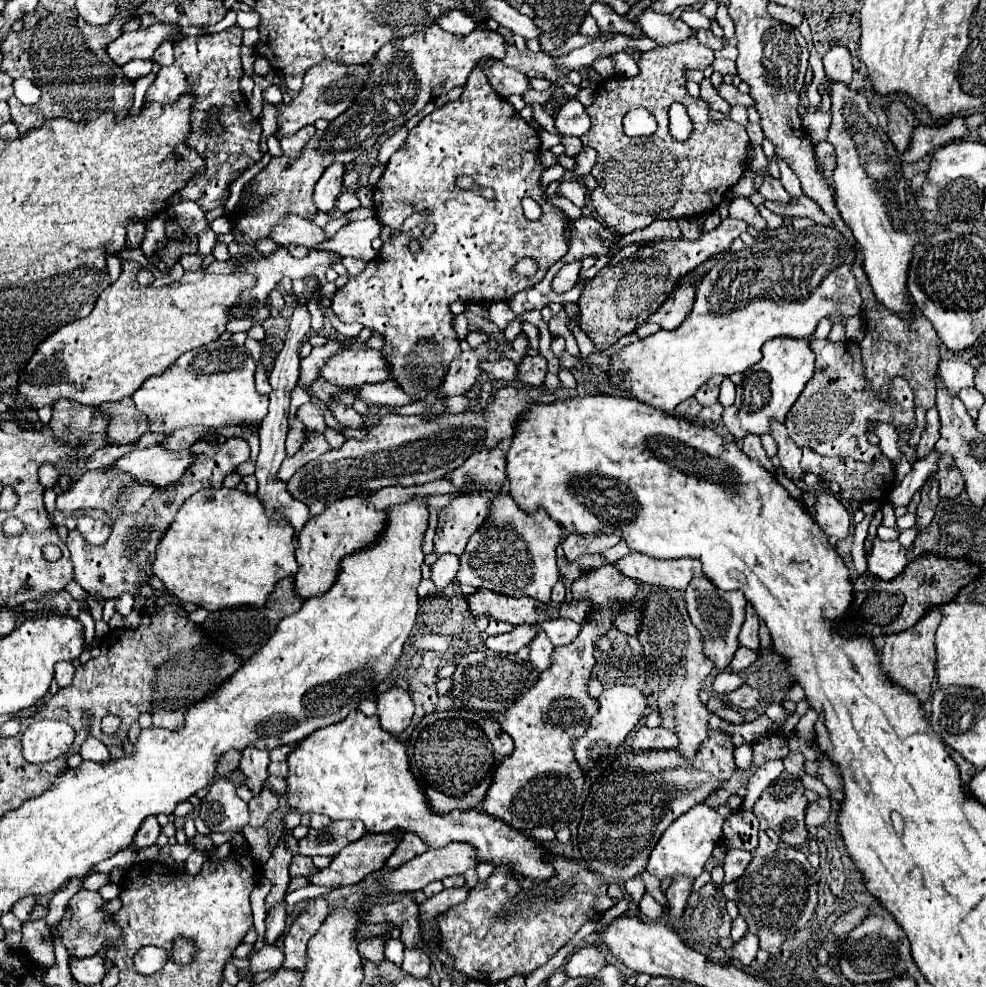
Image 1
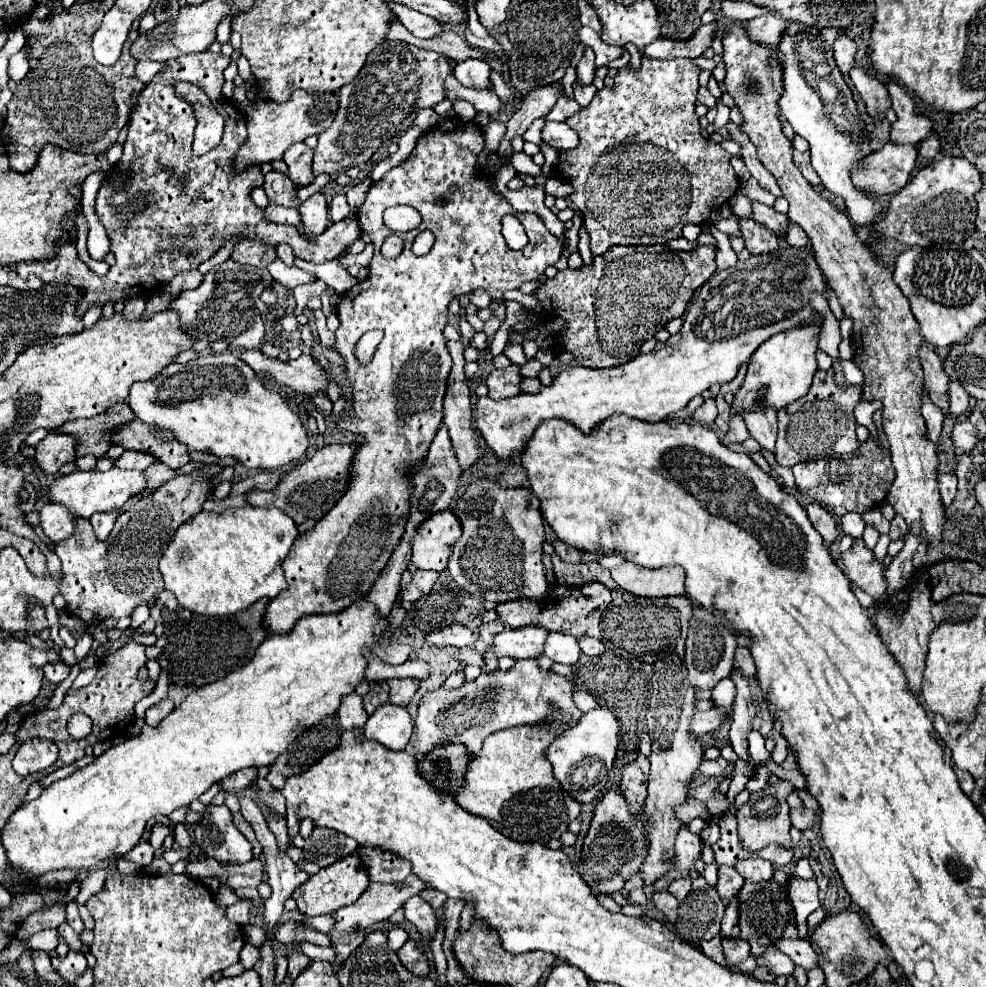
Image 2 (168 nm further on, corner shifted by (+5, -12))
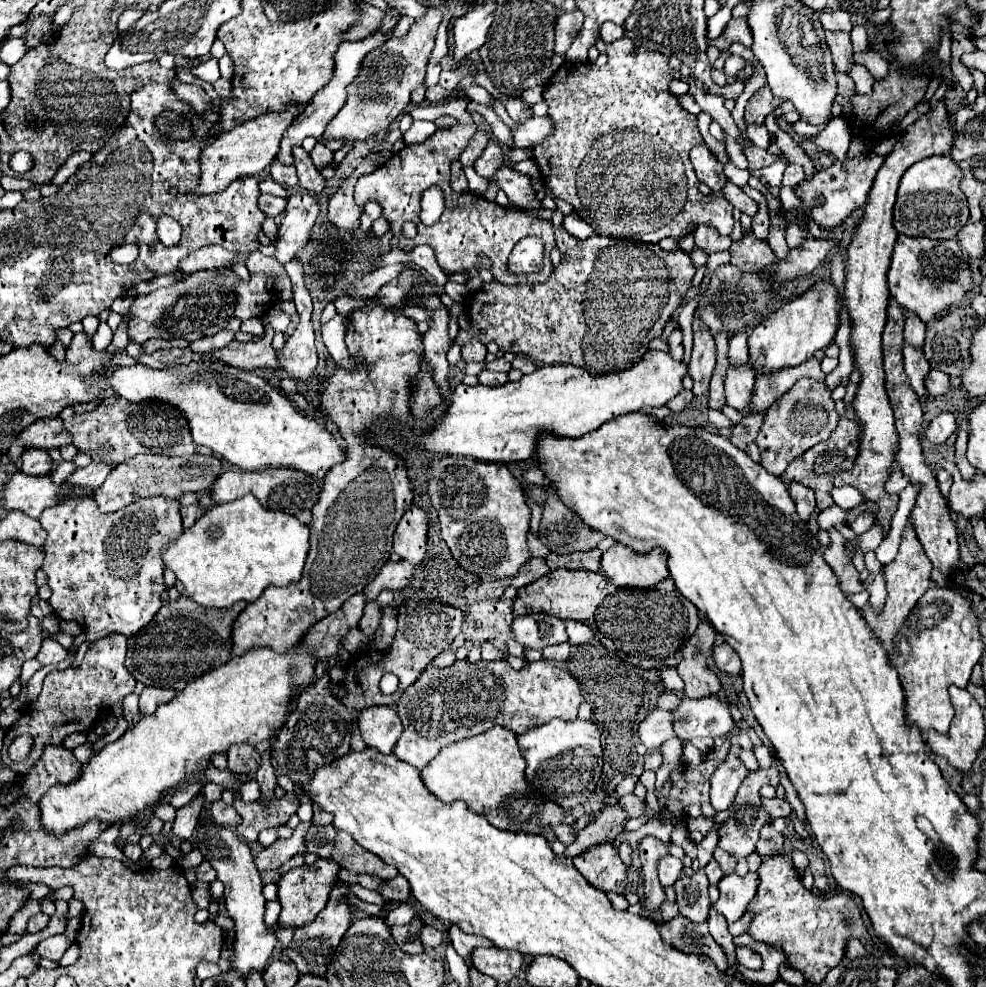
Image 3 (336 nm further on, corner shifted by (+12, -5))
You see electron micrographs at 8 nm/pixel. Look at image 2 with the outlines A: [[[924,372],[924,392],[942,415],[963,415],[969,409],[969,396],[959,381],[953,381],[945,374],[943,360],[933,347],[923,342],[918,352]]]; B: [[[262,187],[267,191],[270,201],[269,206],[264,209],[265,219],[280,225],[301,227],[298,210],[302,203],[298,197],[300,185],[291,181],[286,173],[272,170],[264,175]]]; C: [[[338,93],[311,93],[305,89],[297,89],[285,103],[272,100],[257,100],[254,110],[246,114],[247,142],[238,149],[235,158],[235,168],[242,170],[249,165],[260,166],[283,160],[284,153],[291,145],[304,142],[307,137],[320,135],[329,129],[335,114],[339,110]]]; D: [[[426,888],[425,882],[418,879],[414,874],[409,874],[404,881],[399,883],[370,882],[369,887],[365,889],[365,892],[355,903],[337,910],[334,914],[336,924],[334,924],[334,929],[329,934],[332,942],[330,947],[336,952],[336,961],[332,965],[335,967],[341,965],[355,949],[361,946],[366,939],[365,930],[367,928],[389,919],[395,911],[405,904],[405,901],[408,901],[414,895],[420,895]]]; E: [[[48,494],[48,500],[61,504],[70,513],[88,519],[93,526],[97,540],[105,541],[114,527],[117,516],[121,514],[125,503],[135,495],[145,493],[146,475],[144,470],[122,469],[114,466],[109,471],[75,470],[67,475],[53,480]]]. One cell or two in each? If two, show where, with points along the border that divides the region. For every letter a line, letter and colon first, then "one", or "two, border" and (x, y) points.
A: two, border (952, 380), (948, 384), (948, 405), (949, 411), (952, 414)
B: two, border (270, 203), (273, 202), (297, 209)
C: one
D: one
E: two, border (121, 509), (115, 507), (106, 512), (95, 512), (88, 519)

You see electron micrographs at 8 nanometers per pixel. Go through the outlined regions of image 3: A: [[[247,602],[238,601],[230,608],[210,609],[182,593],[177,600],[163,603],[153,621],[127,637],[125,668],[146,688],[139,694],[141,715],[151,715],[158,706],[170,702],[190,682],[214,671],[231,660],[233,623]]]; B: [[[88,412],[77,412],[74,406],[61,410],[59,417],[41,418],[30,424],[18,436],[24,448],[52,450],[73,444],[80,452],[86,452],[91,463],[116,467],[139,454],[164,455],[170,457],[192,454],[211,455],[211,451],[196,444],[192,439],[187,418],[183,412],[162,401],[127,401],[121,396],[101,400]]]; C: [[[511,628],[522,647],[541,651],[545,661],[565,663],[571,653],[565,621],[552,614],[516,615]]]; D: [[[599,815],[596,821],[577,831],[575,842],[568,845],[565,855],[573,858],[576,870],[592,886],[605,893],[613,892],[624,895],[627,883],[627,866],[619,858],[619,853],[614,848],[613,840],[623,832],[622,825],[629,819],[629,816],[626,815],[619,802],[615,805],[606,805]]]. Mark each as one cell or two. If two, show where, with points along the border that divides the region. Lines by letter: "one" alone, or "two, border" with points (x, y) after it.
A: two, border (146, 687), (169, 687), (177, 692)
B: two, border (59, 416), (65, 429), (72, 442)
C: two, border (568, 643), (562, 642), (548, 645), (541, 651)
D: two, border (612, 843), (593, 845), (573, 859)

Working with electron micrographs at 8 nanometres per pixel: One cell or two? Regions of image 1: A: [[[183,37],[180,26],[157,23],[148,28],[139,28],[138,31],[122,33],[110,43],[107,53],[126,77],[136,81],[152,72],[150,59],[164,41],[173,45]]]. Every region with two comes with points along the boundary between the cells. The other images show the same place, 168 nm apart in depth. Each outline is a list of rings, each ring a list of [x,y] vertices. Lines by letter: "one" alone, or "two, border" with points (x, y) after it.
A: two, border (149, 60), (133, 59), (121, 67)

